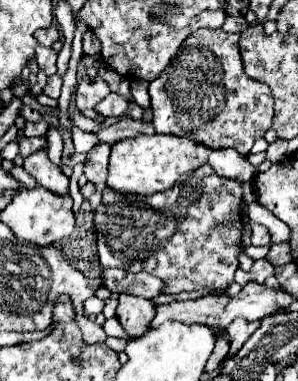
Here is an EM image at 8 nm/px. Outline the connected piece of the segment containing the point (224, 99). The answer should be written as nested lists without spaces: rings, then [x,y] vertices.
[[[198,29],[188,35],[172,57],[170,65],[150,83],[148,93],[152,99],[152,125],[156,133],[164,135],[184,135],[188,139],[196,139],[196,143],[206,143],[210,149],[232,147],[240,155],[248,155],[254,141],[264,137],[268,127],[272,125],[272,93],[264,83],[256,83],[254,79],[244,77],[244,67],[240,63],[238,51],[240,33],[224,33],[222,29]]]

